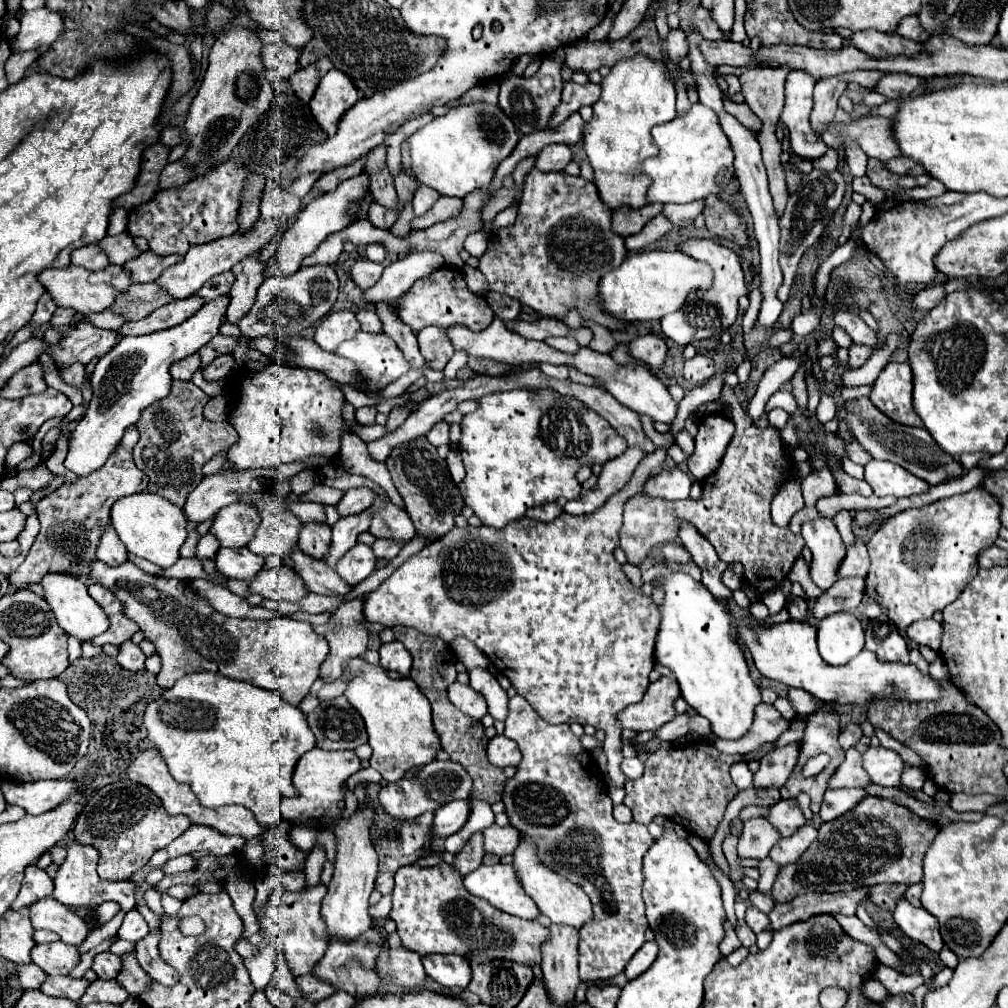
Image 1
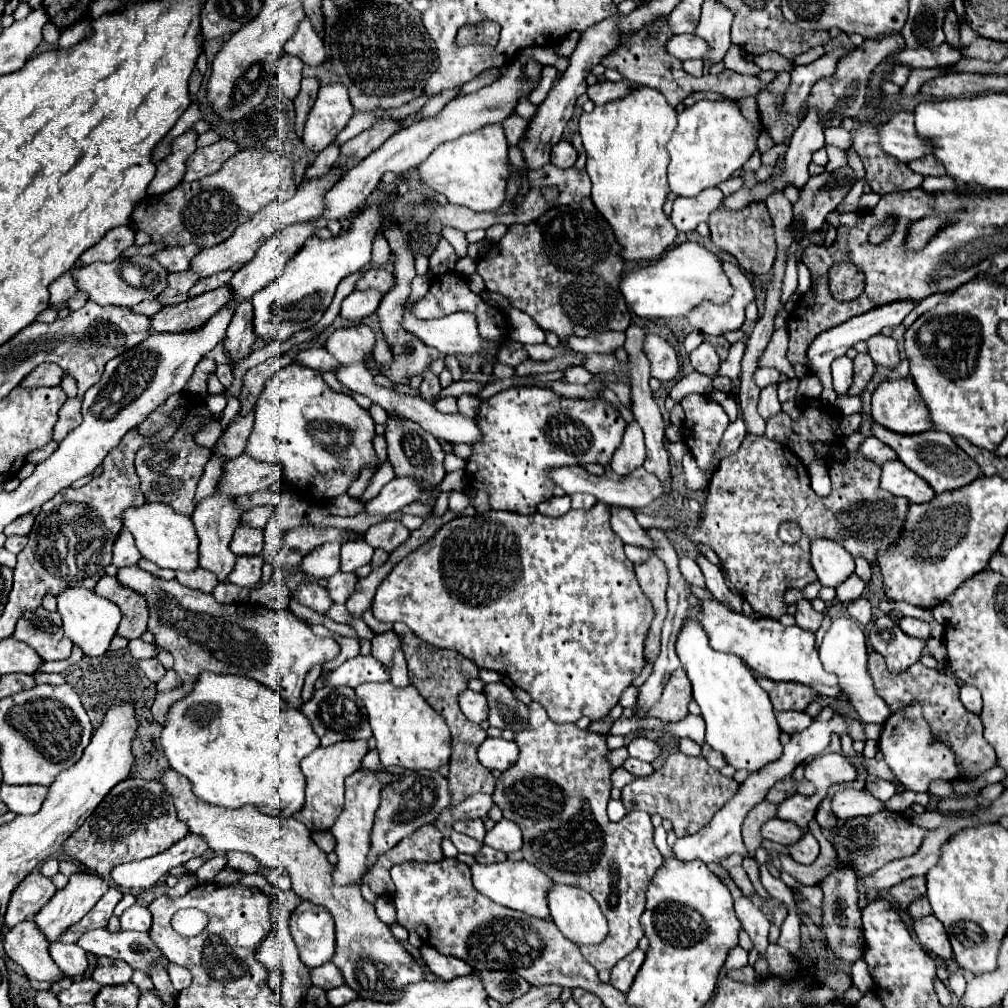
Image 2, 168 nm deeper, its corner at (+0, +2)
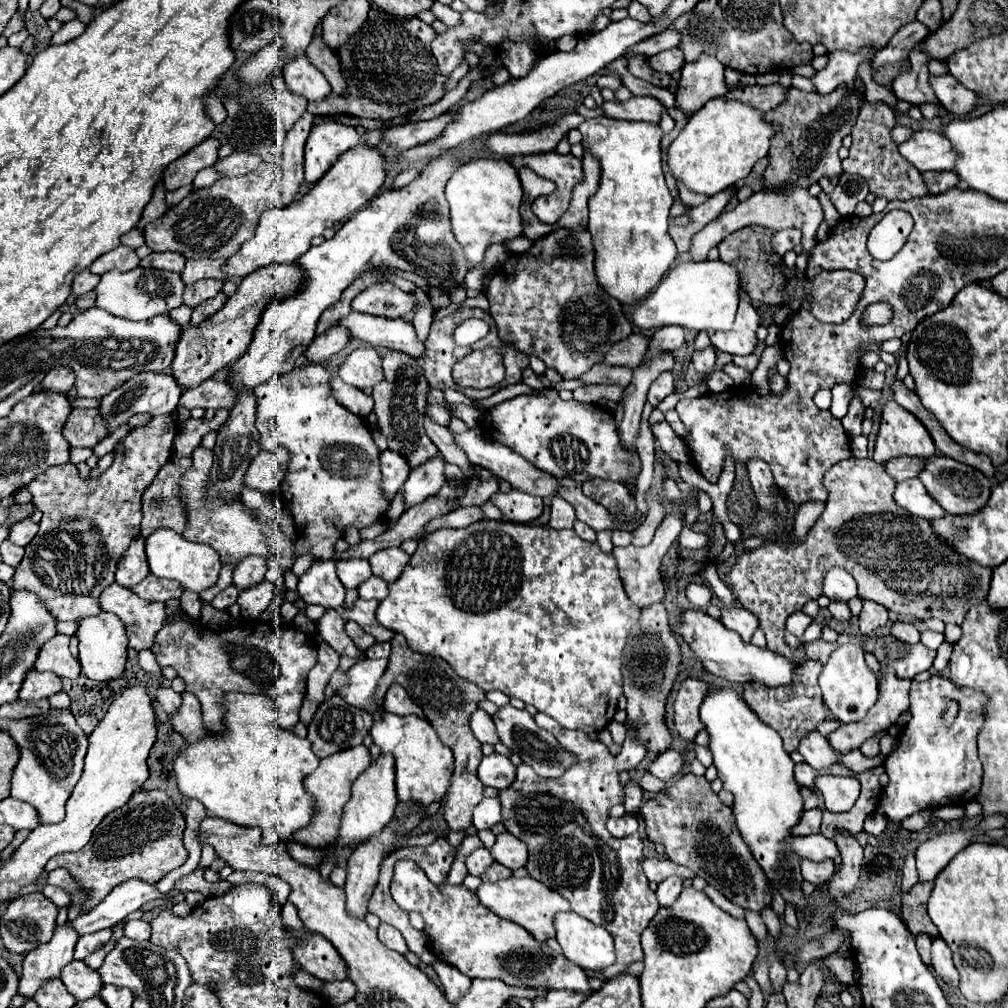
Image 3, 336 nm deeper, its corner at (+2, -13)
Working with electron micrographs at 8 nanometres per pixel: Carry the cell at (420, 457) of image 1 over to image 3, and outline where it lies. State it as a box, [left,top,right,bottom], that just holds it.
[373,350,439,468]

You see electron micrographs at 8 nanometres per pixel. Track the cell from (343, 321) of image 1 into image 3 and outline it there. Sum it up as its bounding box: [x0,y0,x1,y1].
[339,348,383,390]

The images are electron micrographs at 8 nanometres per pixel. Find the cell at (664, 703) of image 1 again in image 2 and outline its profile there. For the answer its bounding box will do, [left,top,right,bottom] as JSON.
[647,669,691,723]

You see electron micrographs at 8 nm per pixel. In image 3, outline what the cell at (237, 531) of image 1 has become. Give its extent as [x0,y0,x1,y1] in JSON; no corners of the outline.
[233,556,267,590]

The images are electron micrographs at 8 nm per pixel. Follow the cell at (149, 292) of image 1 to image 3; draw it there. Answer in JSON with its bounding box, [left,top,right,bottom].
[183,280,223,308]

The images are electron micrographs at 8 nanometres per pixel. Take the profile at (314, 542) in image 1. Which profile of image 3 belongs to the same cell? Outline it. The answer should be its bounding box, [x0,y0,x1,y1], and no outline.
[297,560,345,608]

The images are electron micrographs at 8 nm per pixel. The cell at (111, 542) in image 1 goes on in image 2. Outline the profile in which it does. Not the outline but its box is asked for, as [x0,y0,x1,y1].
[113,529,141,567]

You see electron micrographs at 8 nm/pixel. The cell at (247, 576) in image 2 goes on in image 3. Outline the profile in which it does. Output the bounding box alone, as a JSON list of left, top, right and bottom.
[237,580,275,618]

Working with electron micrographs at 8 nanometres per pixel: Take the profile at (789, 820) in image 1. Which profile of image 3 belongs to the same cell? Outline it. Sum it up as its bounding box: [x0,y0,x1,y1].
[791,808,821,836]

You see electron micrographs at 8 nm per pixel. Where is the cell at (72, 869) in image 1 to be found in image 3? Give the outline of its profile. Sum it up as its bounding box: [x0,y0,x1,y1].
[19,922,79,998]

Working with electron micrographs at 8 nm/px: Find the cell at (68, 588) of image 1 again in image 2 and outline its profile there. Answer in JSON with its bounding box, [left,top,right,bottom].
[57,589,121,657]

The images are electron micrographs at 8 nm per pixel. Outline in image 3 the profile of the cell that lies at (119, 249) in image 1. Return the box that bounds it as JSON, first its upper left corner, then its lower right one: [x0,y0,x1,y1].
[141,252,185,272]

